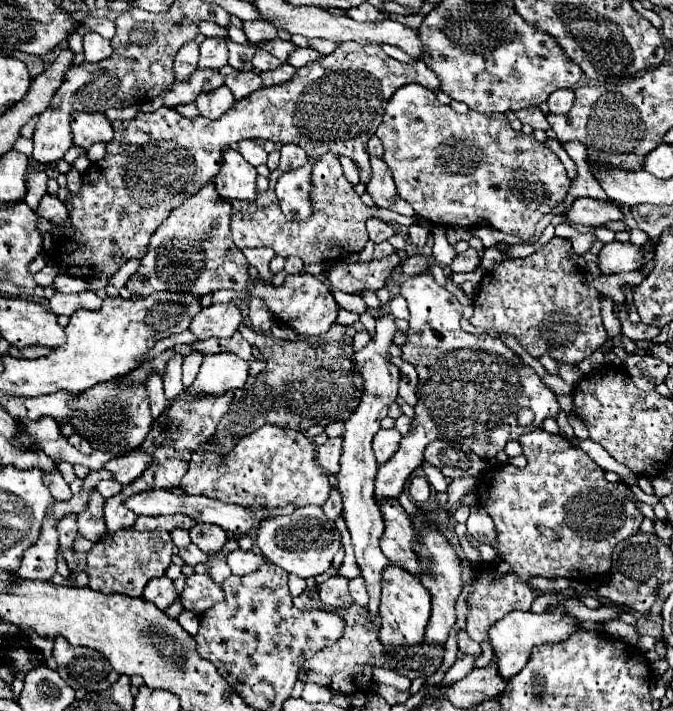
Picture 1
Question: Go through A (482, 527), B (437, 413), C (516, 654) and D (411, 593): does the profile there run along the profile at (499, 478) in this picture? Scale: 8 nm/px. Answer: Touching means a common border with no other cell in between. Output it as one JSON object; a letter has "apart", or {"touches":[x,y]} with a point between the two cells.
{"A":{"touches":[491,520]},"B":{"touches":[528,431]},"C":{"touches":[503,617]},"D":"apart"}

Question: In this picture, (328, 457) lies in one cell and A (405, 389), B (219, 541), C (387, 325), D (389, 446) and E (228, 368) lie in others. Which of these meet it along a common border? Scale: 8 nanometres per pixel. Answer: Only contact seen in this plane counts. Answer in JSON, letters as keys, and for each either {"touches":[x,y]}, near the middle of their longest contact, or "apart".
{"A":"apart","B":"apart","C":{"touches":[340,455]},"D":"apart","E":"apart"}

